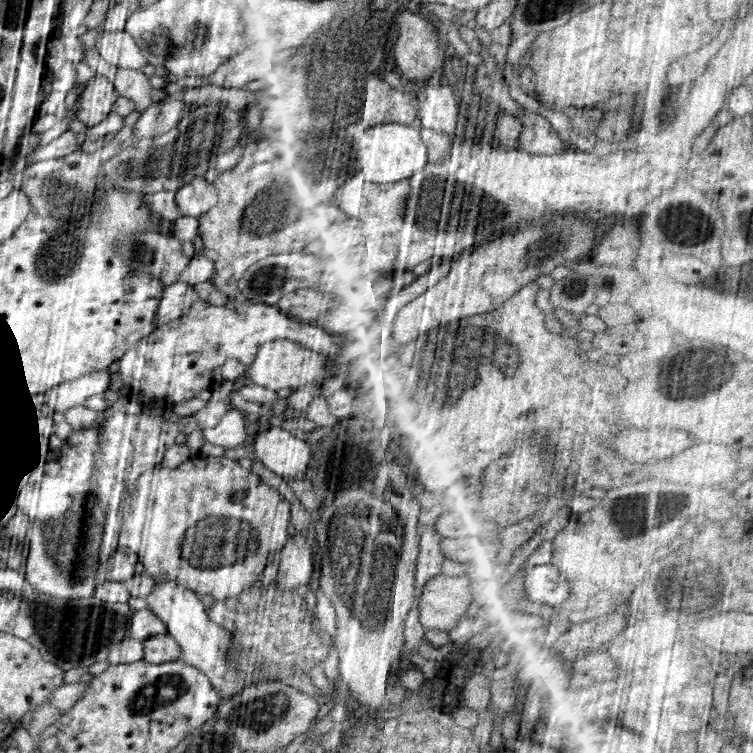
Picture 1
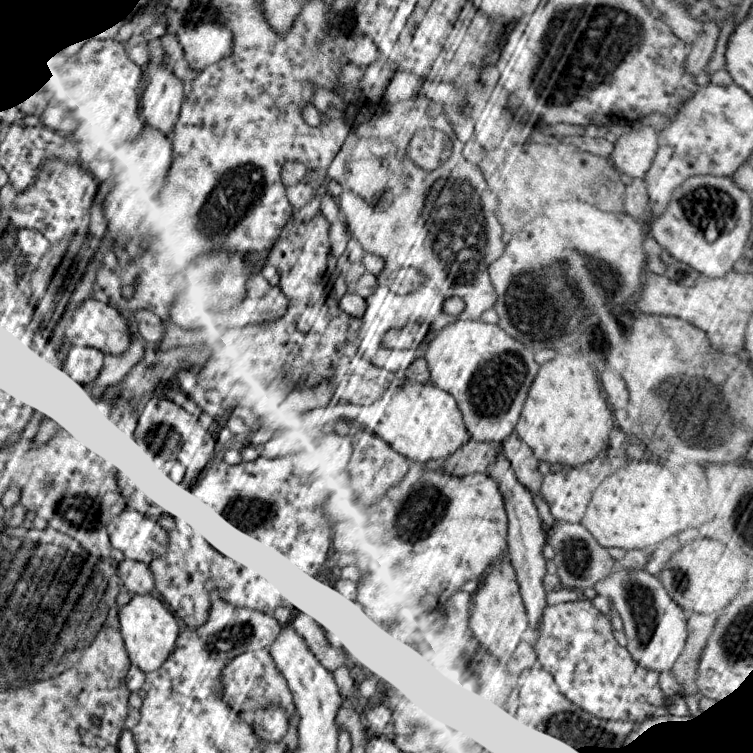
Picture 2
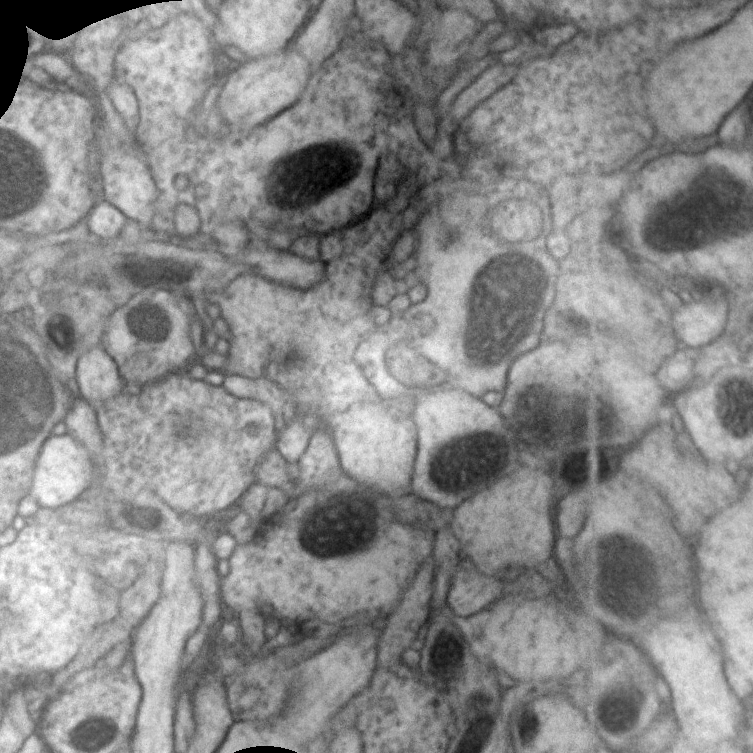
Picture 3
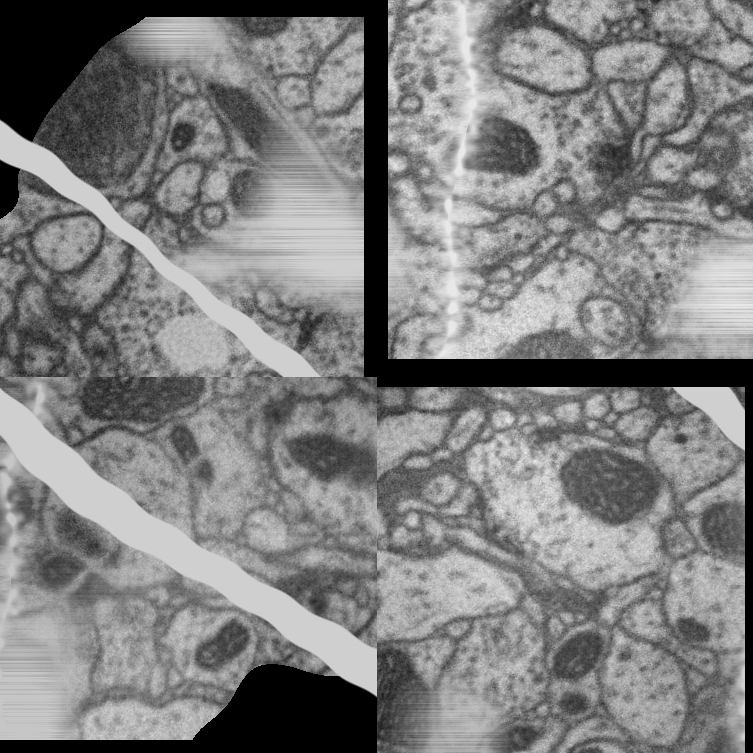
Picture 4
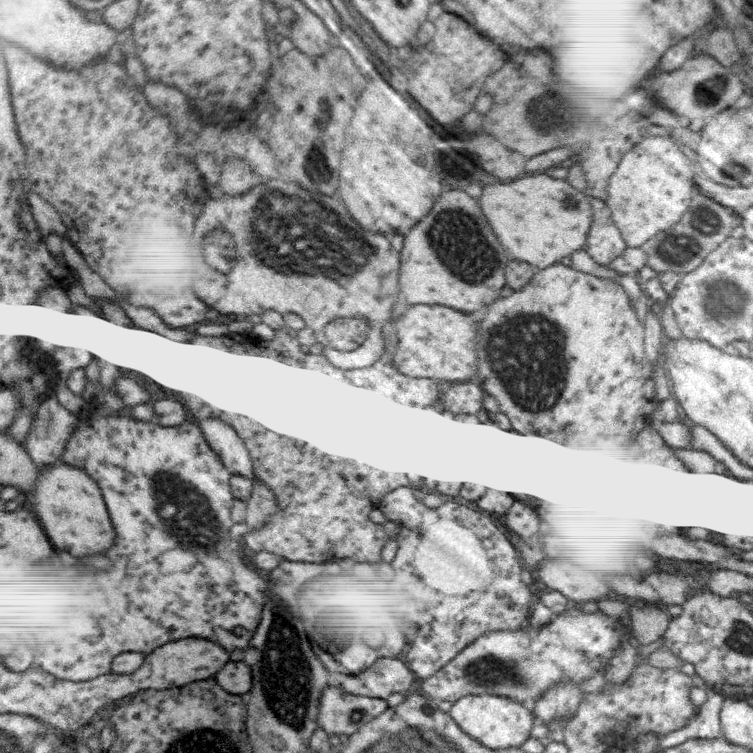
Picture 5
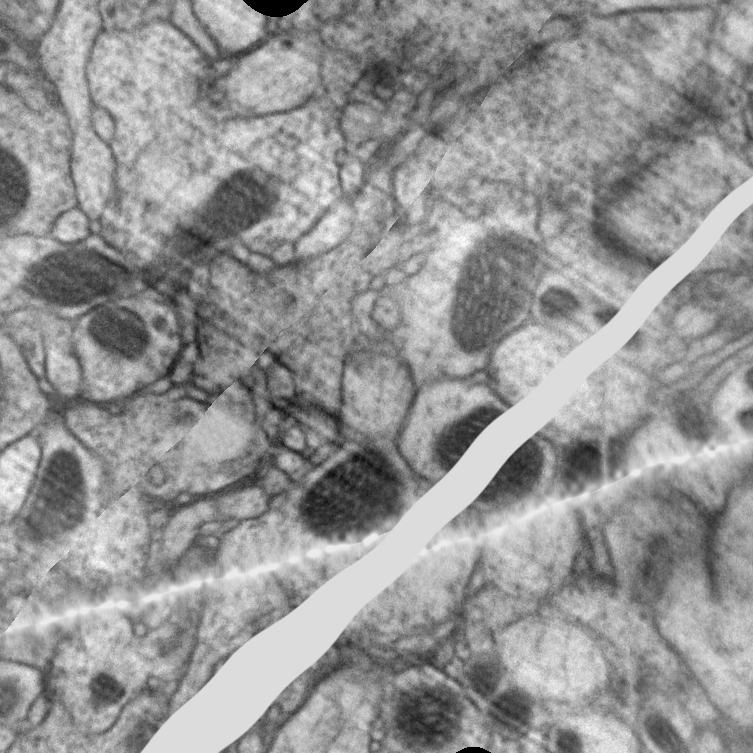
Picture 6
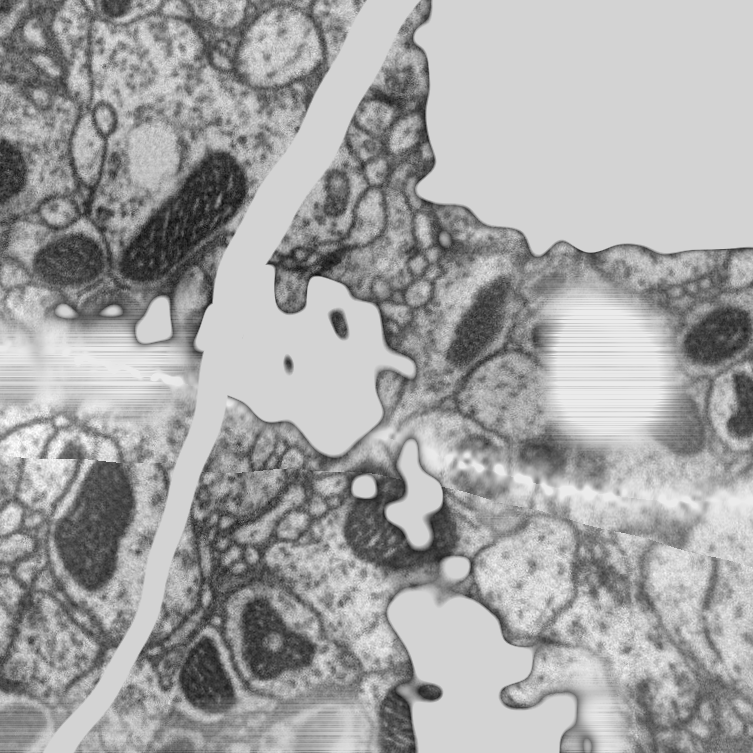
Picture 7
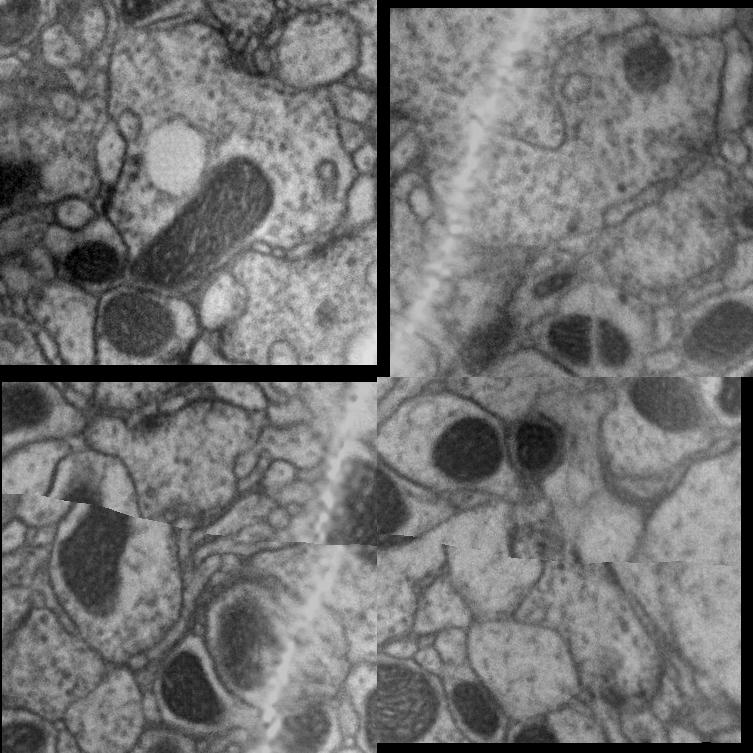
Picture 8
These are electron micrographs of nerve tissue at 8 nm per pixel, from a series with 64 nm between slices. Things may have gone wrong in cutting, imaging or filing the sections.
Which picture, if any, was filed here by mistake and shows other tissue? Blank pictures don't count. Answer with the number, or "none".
1

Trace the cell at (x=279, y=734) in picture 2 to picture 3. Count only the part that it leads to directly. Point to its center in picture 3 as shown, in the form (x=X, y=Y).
(x=135, y=602)

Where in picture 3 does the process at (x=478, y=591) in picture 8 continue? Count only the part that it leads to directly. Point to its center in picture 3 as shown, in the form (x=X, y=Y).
(x=509, y=528)

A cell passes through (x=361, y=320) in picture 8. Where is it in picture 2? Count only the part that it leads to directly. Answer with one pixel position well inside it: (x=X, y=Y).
(x=313, y=342)

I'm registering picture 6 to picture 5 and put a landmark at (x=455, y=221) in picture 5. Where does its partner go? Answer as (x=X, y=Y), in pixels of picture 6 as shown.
(x=523, y=460)

